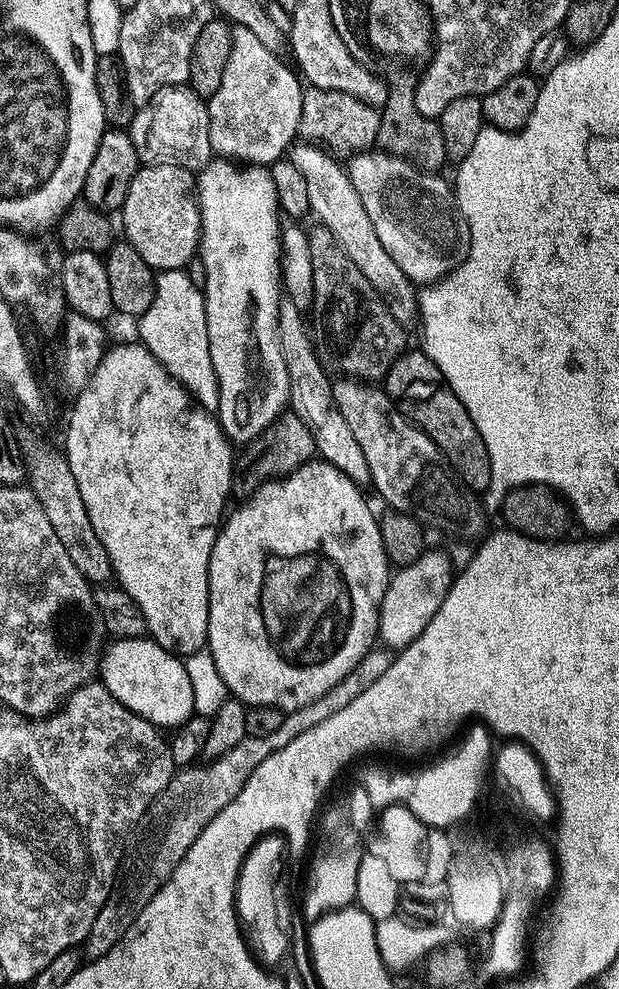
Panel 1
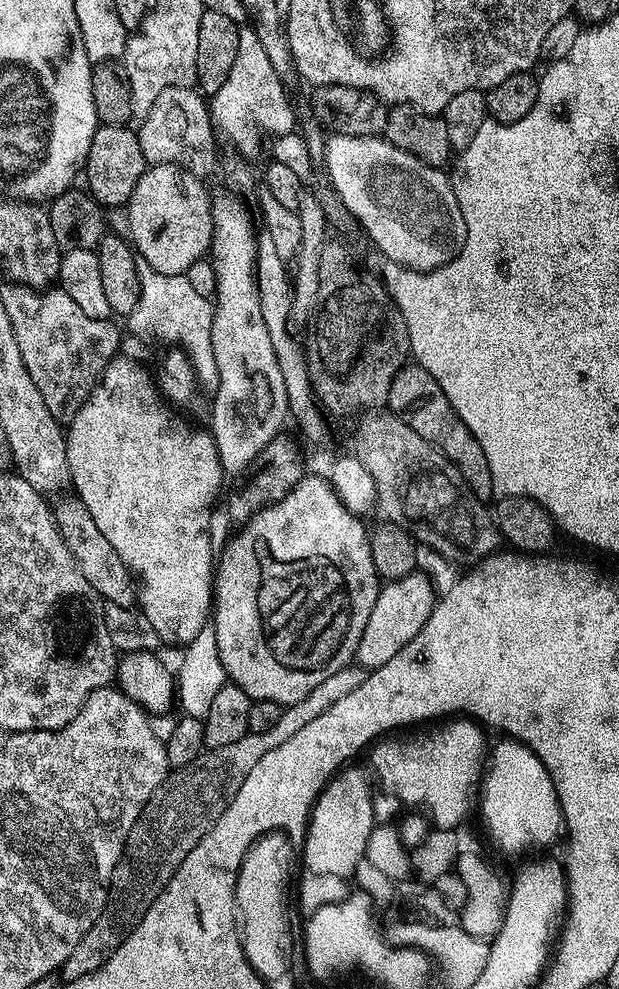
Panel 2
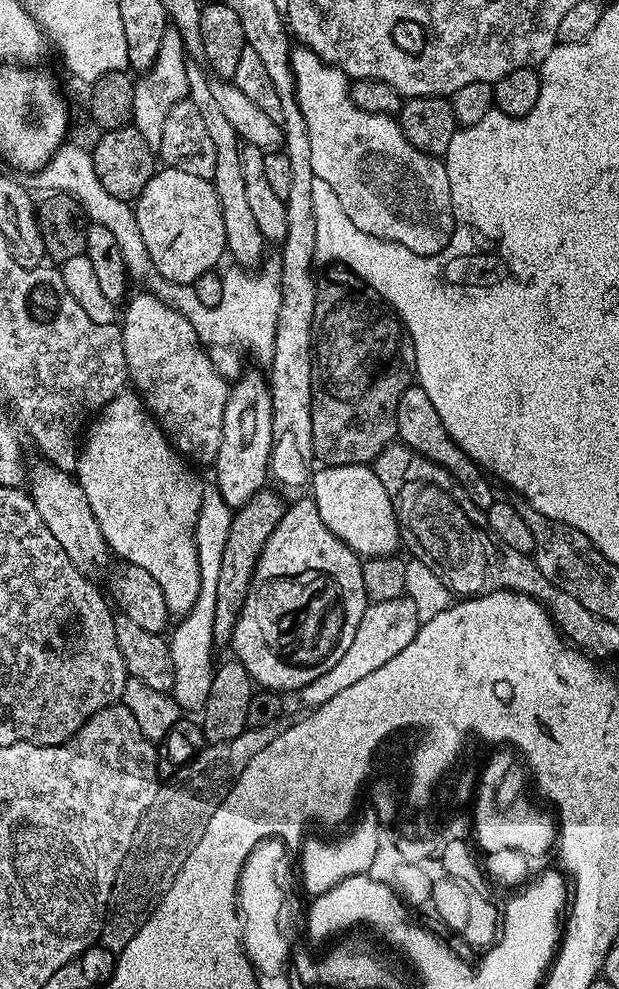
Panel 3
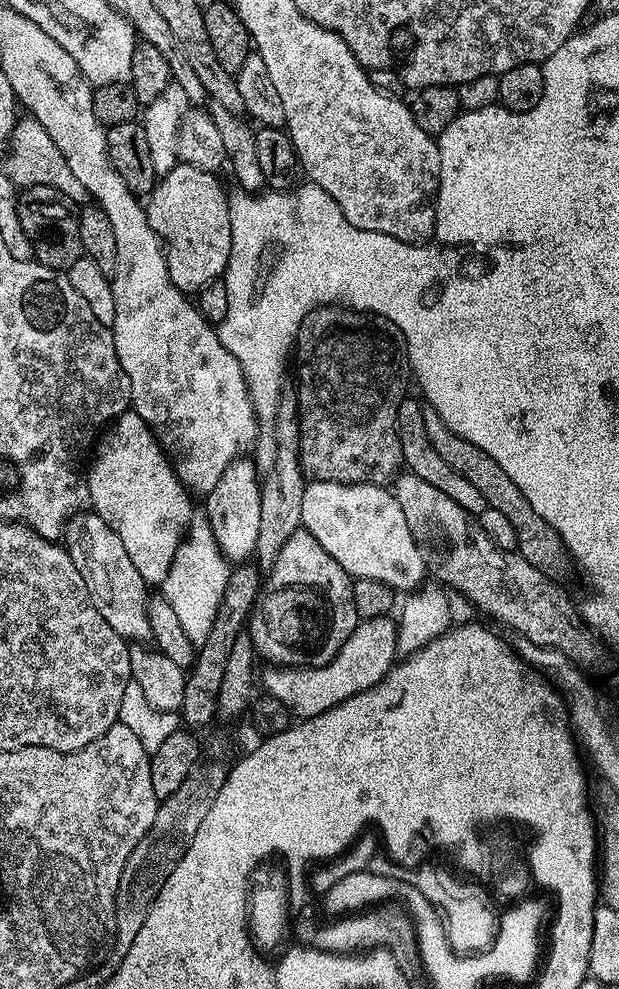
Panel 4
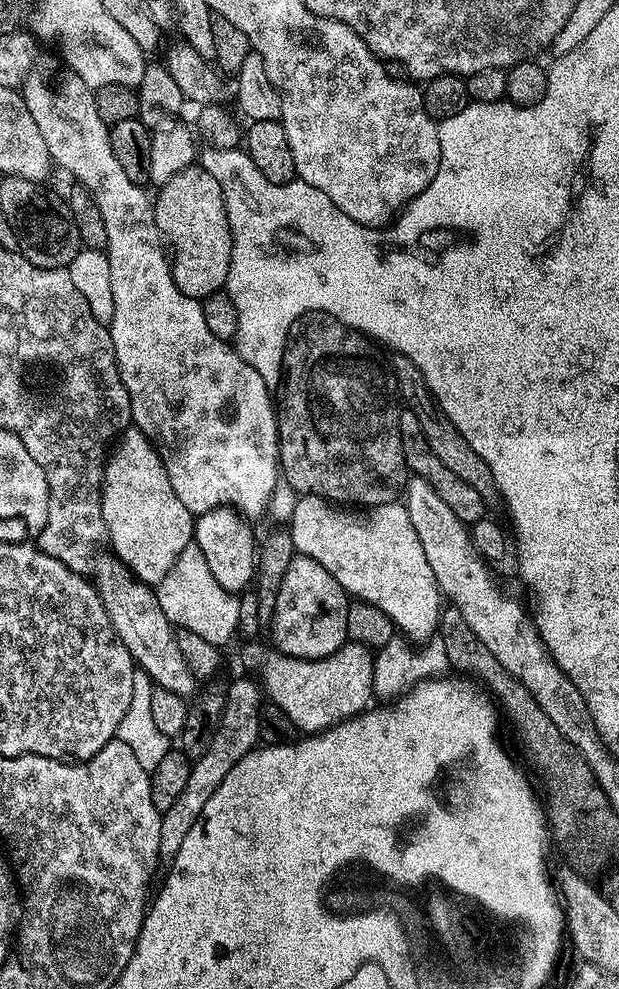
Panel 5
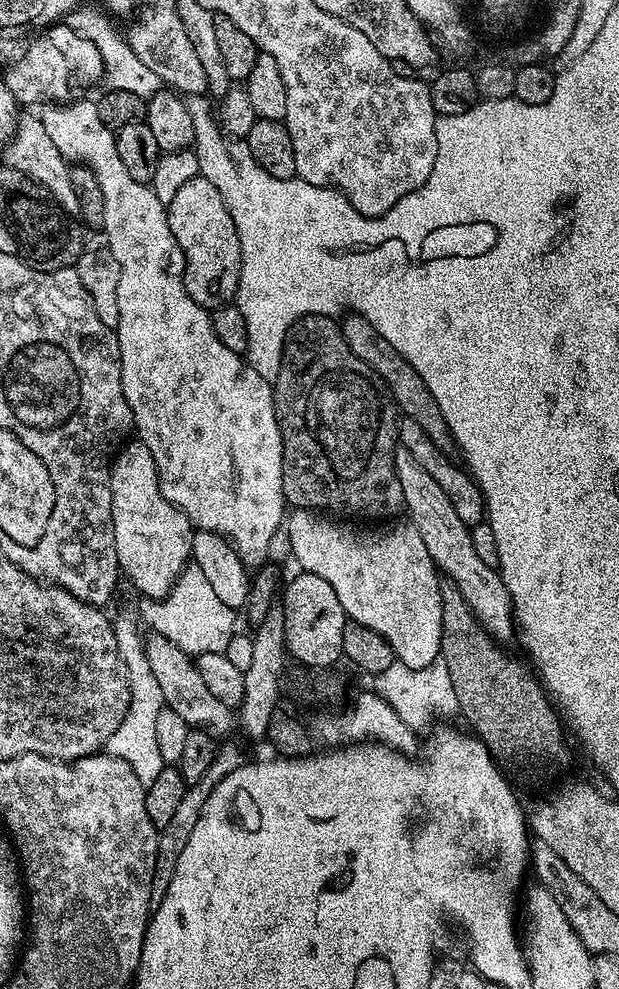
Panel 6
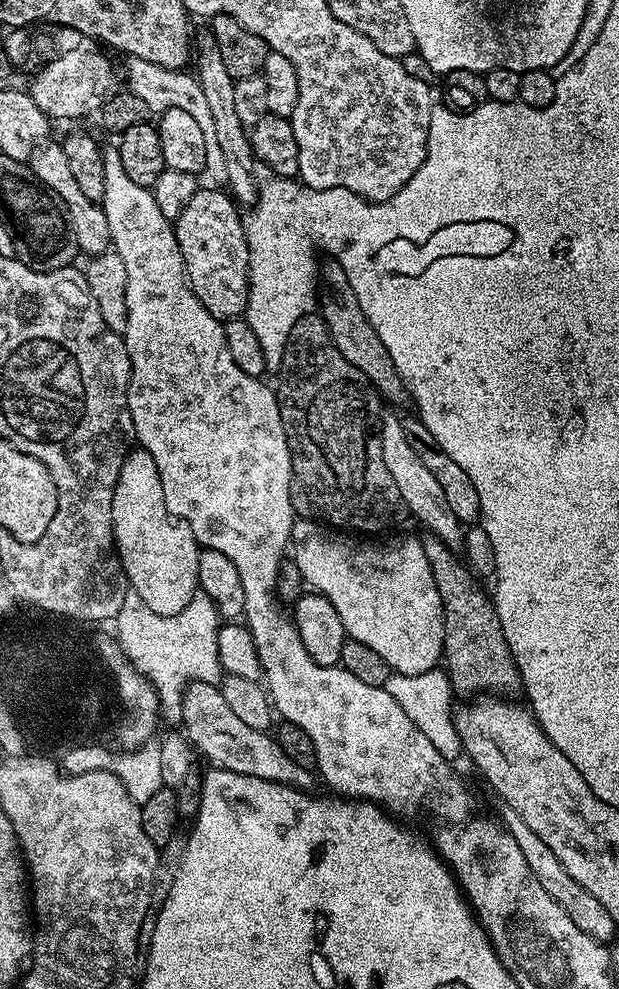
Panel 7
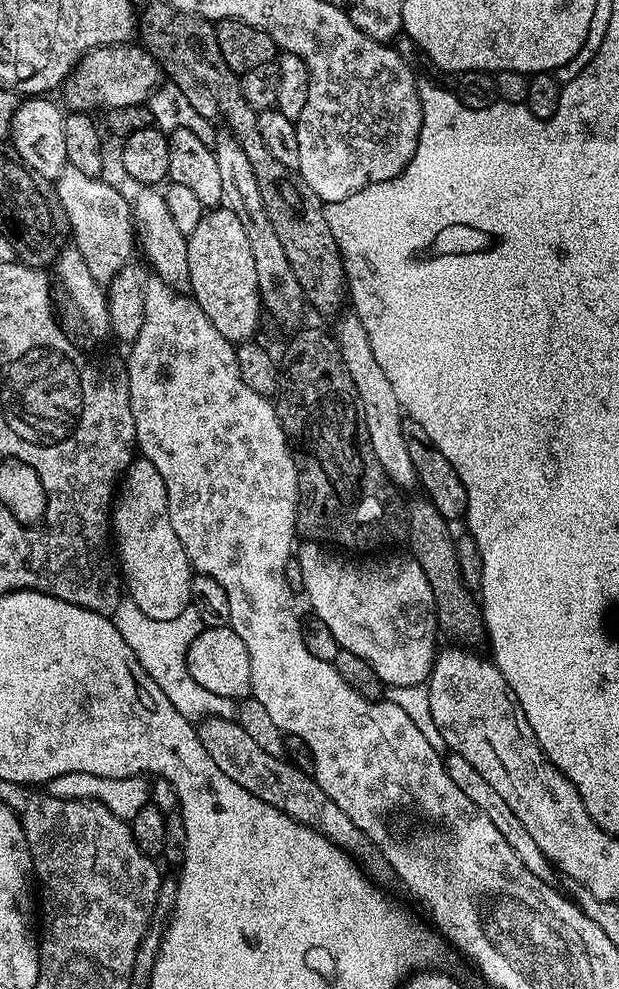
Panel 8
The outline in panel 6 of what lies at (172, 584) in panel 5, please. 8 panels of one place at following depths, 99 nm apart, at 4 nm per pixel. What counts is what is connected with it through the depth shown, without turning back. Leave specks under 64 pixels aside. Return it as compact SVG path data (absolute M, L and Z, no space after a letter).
M195 564L187 566L175 582L168 595L161 601L144 603L140 614L152 628L153 633L164 636L172 644L191 656L202 653L223 652L235 633L235 611L219 600L218 594L211 588L206 574Z

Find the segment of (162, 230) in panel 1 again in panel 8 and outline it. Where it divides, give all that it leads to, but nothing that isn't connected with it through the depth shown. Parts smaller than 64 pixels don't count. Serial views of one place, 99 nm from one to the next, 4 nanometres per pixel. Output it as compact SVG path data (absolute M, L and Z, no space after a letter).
M217 206L205 211L203 218L194 226L192 232L187 233L189 252L189 280L187 287L196 305L210 318L214 330L222 334L234 346L253 339L256 327L262 317L260 291L258 290L258 270L254 270L254 253L250 250L250 238L246 238L246 230L242 222L238 222L238 214L230 209Z

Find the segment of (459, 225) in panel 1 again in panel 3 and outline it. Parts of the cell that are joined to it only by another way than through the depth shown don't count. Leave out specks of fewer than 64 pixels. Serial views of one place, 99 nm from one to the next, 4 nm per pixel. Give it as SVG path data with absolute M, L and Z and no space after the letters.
M293 47L292 73L296 83L296 101L310 132L313 174L338 194L338 202L342 202L346 218L350 218L358 230L366 230L366 234L406 246L406 250L419 256L433 256L443 250L450 242L456 225L450 202L450 178L446 178L443 159L410 146L410 142L406 142L406 134L402 134L393 117L361 108L350 95L350 78L345 72L318 58L318 54L309 48Z

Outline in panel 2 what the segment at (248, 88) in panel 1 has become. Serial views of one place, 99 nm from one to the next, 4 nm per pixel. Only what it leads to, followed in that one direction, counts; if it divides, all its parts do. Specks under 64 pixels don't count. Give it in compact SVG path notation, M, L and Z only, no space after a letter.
M251 26L241 27L238 34L238 55L234 57L234 67L230 70L230 78L226 78L222 90L218 90L210 100L210 111L212 123L219 135L224 136L241 152L244 156L252 156L260 148L260 143L264 140L264 132L268 138L275 138L293 131L297 127L296 112L292 109L292 104L288 101L288 92L284 89L285 77L274 70L274 62L270 62L269 55L262 47L262 42L258 42L258 34Z

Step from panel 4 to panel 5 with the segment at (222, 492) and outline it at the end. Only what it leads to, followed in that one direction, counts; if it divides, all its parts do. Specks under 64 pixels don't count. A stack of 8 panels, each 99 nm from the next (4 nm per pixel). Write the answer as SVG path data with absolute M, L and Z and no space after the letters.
M232 506L199 513L194 520L194 543L206 554L206 562L218 584L233 594L244 592L256 575L258 537L247 523L251 524Z

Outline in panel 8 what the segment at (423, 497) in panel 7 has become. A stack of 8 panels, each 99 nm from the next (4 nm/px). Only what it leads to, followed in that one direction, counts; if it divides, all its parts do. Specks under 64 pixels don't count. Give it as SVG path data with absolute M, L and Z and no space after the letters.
M355 314L347 315L339 317L341 320L336 324L334 339L337 348L340 349L342 362L354 382L358 411L364 415L364 425L368 431L370 446L374 450L374 458L378 458L382 470L397 488L415 489L418 481L414 462L410 459L410 450L406 450L406 438L402 438L402 422L406 417L398 397L394 394L394 389L390 387L390 382L382 371L382 366L378 366L378 358L374 358L374 350L370 350L370 338L366 334L366 326L362 326L362 322Z

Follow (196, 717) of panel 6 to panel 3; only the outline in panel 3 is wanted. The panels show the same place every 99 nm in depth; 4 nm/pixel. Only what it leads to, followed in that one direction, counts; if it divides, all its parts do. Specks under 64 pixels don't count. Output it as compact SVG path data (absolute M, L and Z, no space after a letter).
M47 462L31 465L30 495L38 514L42 514L42 522L46 522L46 530L54 534L58 546L66 550L66 558L78 566L78 570L85 576L95 577L99 568L108 564L110 549L106 538L102 534L102 526L98 526L98 518L94 518L94 510L90 510L90 502L86 502L86 494L82 486L77 484L72 472L63 472L61 468Z

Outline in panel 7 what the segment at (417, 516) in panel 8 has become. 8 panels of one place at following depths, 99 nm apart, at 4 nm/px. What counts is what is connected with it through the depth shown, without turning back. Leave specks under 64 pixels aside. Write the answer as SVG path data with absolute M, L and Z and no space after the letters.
M428 534L423 537L426 550L426 562L430 562L430 574L434 574L434 586L438 586L438 594L442 598L444 611L444 654L443 667L452 686L452 691L457 697L468 698L473 694L487 694L492 698L508 698L511 692L519 693L522 685L520 682L520 668L510 654L510 646L506 642L506 634L502 634L500 619L496 613L493 601L476 585L477 579L472 570L459 555L456 556L449 545L443 544L437 536Z

